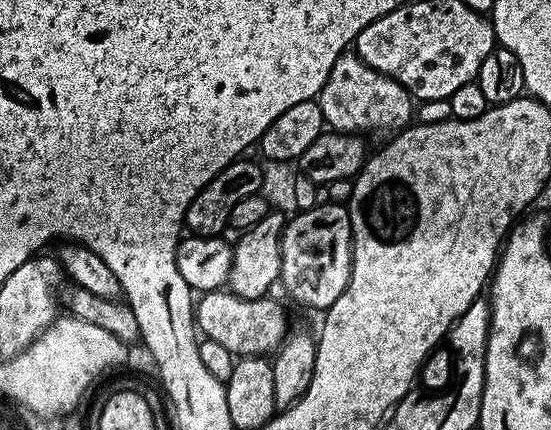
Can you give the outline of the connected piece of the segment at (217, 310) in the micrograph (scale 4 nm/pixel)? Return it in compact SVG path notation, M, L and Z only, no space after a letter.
M209 290L199 295L194 306L197 331L204 338L223 344L233 356L259 358L279 350L290 329L288 314L272 296L246 300L231 292Z

